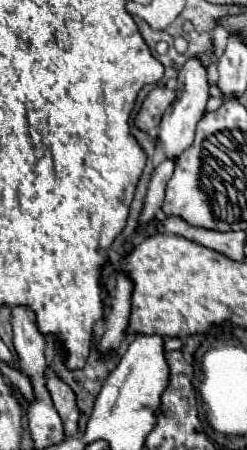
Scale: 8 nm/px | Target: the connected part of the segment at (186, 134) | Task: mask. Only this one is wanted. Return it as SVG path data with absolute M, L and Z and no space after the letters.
M192 56L178 74L178 86L176 86L176 100L168 106L168 110L162 116L160 132L158 132L158 144L162 146L164 154L168 158L178 158L194 140L196 124L206 112L206 102L210 98L210 86L208 86L208 72L202 64L200 56Z

